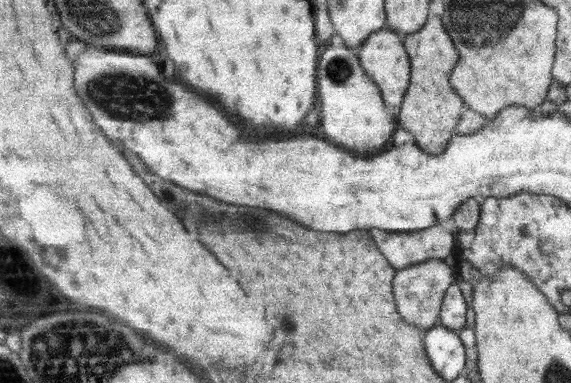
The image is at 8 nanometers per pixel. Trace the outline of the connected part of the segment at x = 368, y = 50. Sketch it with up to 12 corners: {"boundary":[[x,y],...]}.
{"boundary":[[378,30],[357,51],[387,106],[401,109],[412,77],[403,35]]}

